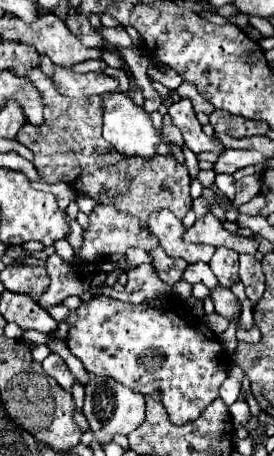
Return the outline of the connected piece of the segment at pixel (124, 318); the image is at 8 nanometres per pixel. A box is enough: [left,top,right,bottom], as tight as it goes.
[65,296,227,424]

